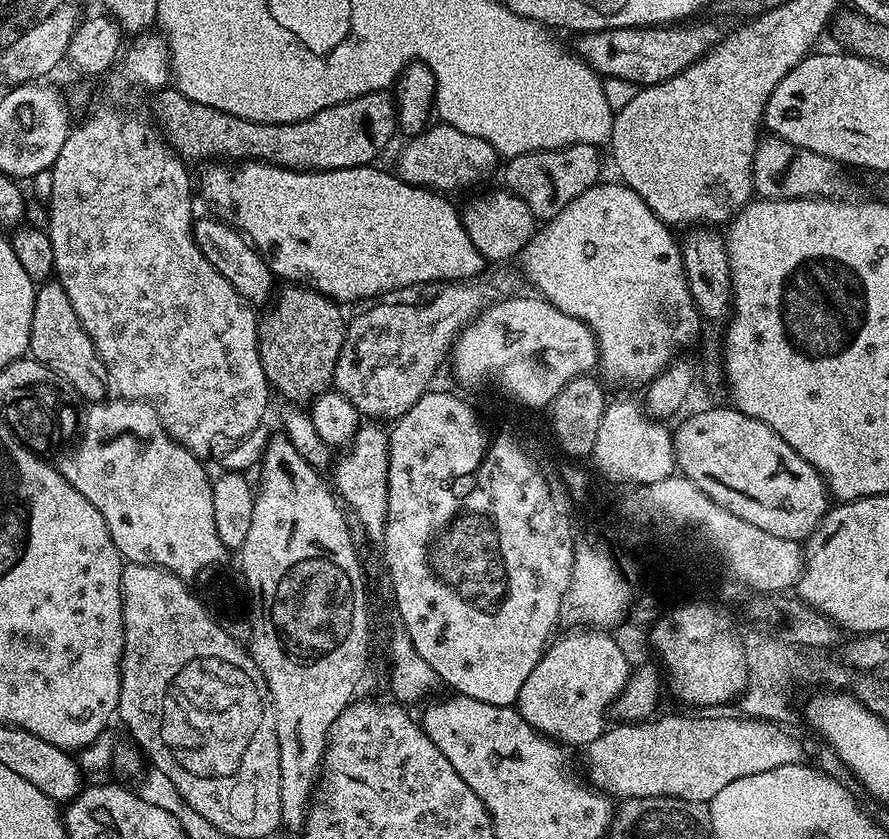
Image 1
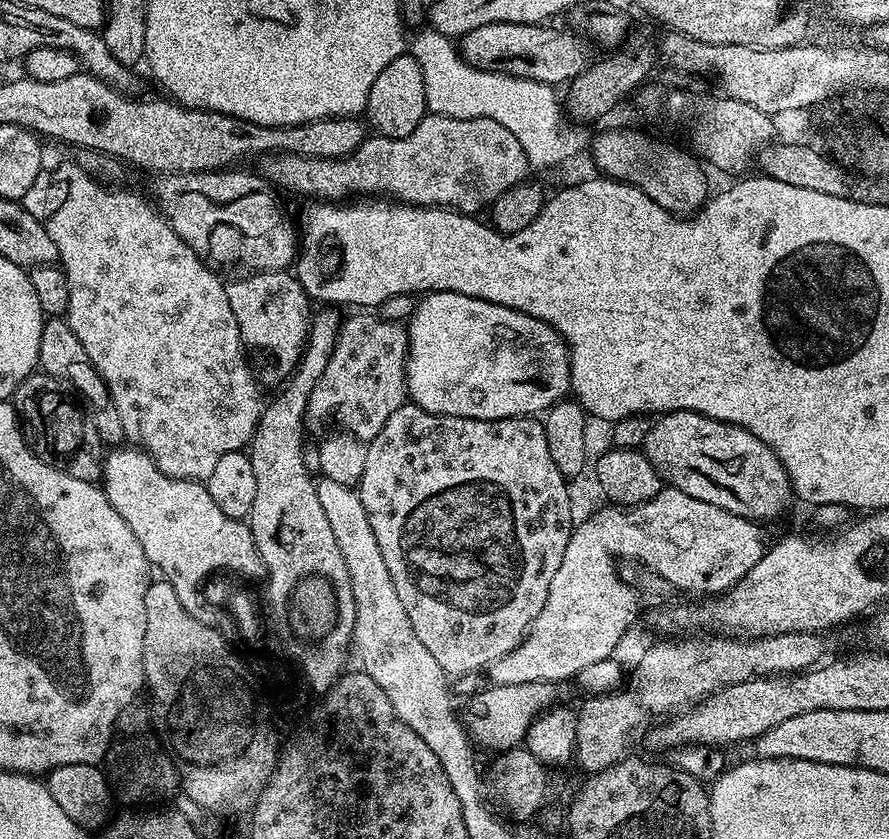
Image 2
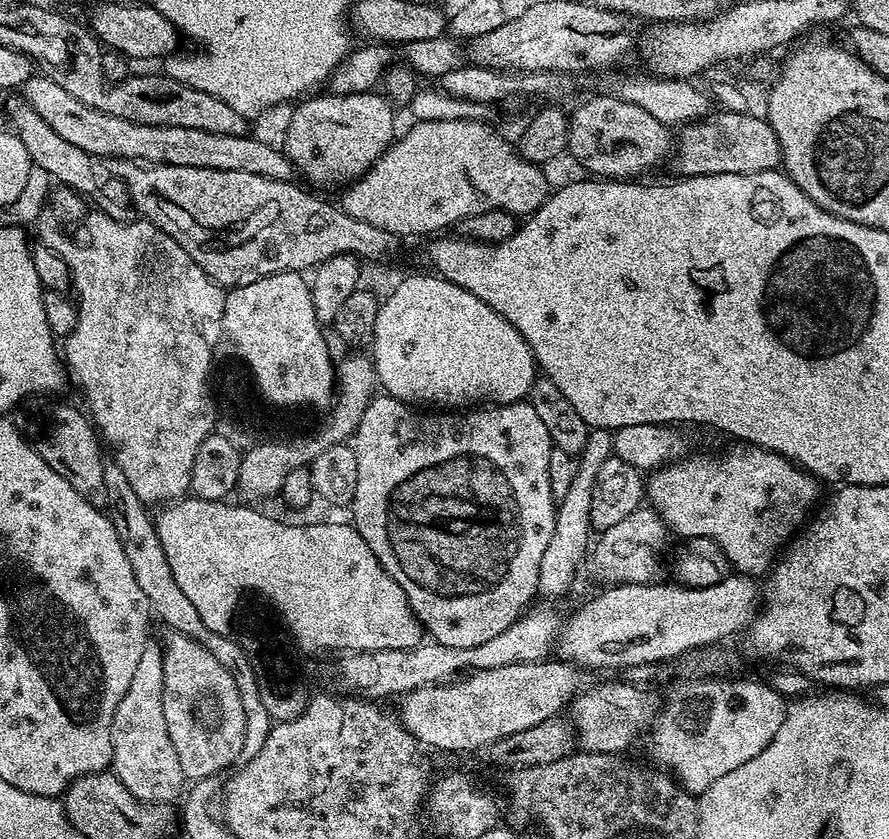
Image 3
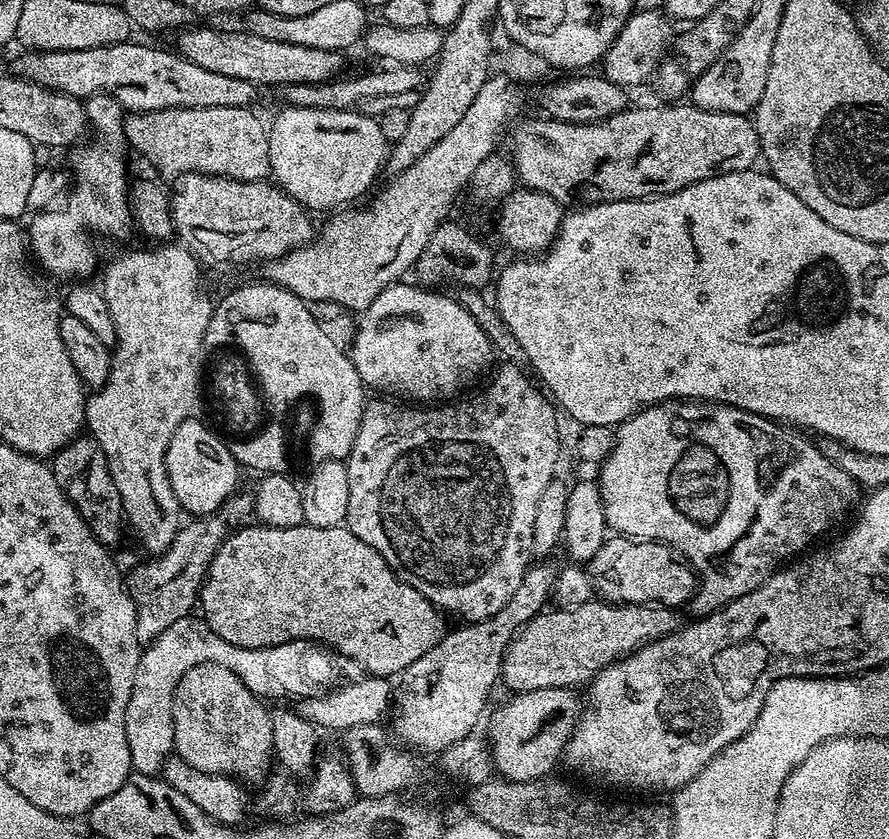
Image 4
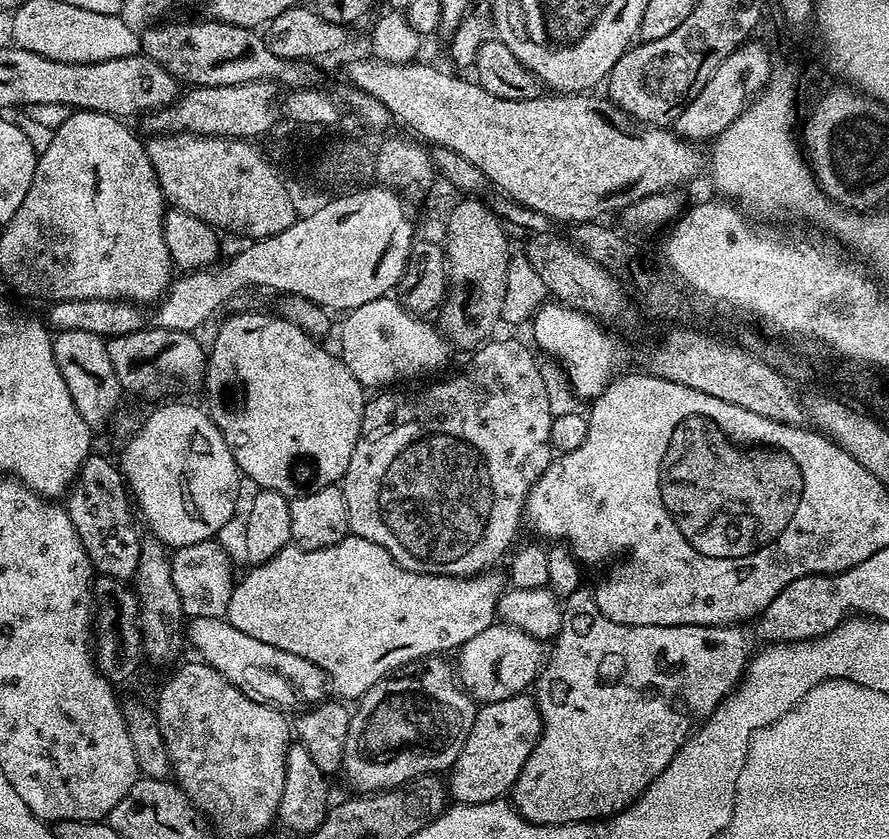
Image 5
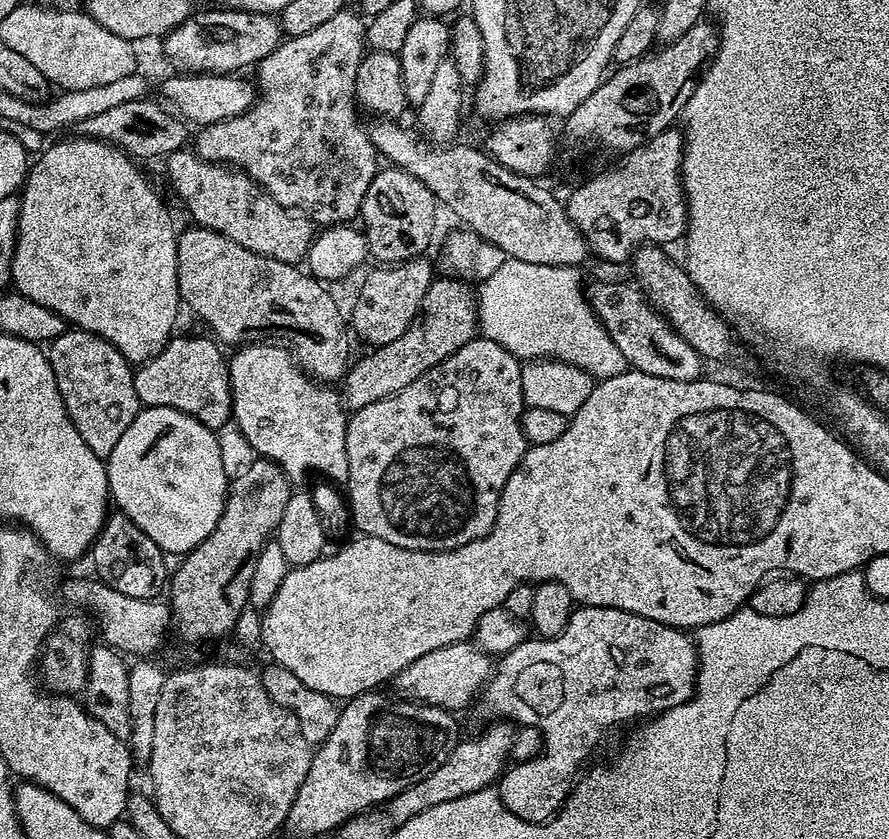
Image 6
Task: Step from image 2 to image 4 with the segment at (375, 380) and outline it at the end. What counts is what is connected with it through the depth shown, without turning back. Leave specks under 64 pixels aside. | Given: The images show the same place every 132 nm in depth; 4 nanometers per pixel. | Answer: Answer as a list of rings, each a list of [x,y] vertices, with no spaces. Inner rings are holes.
[[[237,490],[211,516],[198,516],[189,519],[189,524],[188,521],[181,523],[174,542],[170,542],[161,556],[149,559],[149,564],[136,564],[129,572],[127,569],[126,583],[130,598],[136,604],[136,637],[141,645],[151,644],[166,626],[178,622],[178,618],[189,615],[197,607],[205,575],[220,543],[233,530],[247,525],[253,512],[253,493]]]

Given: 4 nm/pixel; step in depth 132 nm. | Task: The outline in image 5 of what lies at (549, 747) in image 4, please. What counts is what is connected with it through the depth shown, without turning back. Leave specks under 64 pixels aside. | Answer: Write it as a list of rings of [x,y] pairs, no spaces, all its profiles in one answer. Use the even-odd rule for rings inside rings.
[[[521,694],[502,702],[480,704],[474,726],[450,769],[446,787],[456,804],[481,804],[507,797],[507,792],[524,772],[528,759],[533,759],[540,743],[540,712],[531,695]]]

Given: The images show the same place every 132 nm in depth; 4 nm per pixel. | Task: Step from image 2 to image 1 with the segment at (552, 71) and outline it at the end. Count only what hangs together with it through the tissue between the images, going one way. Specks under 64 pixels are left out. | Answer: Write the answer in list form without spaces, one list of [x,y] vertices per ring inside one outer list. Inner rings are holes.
[[[712,22],[690,25],[622,27],[585,32],[577,39],[580,41],[574,44],[574,48],[603,77],[620,78],[636,84],[634,86],[648,87],[678,75],[724,37],[724,30]]]

